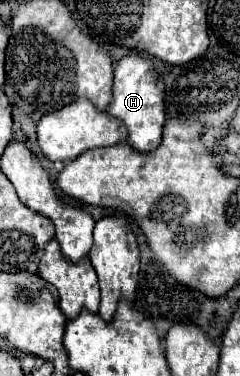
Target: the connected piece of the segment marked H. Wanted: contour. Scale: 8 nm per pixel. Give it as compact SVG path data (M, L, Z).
M139 53L125 55L115 65L115 83L113 83L113 101L107 111L117 117L129 131L129 143L137 151L153 151L161 143L161 133L165 125L165 105L163 105L163 83L155 73L149 59Z

